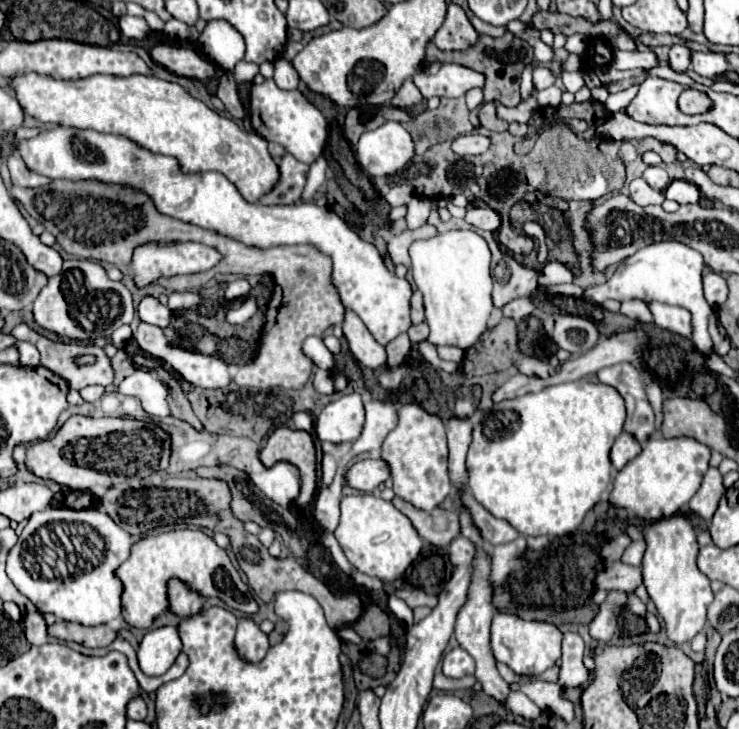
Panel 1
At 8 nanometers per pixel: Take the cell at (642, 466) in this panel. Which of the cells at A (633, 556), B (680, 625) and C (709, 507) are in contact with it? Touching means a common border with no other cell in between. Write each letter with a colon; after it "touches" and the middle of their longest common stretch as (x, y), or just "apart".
A: apart
B: touches (663, 518)
C: touches (697, 490)

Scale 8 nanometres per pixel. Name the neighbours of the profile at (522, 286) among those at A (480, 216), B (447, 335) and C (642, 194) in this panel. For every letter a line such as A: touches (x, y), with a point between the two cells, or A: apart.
A: touches (486, 230)
B: touches (490, 266)
C: apart

